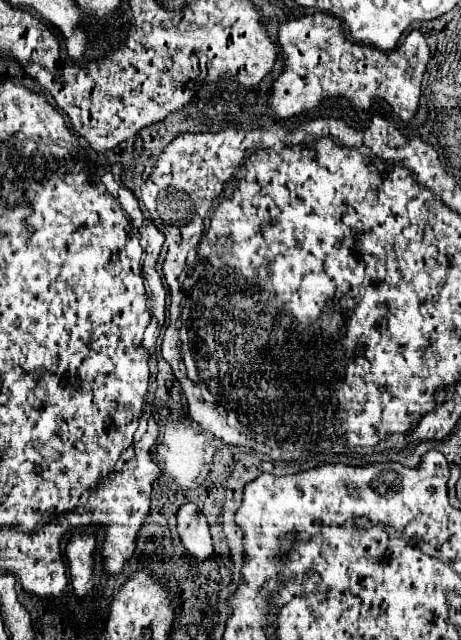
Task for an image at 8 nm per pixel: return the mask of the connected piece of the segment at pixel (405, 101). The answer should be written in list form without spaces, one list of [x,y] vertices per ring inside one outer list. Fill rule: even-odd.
[[[314,13],[282,23],[278,41],[286,57],[286,69],[272,87],[270,105],[272,111],[276,111],[276,117],[286,119],[304,113],[308,109],[308,101],[310,109],[314,109],[328,97],[348,97],[358,111],[372,107],[376,99],[384,99],[400,119],[410,121],[414,117],[418,109],[422,75],[430,59],[426,39],[420,31],[410,31],[404,43],[396,49],[382,51],[372,45],[352,41],[336,17]],[[352,81],[354,87],[350,87]]]

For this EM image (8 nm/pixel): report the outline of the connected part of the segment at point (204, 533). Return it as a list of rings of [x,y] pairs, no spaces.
[[[186,503],[178,511],[178,535],[188,553],[200,561],[214,553],[208,521],[196,503]]]

